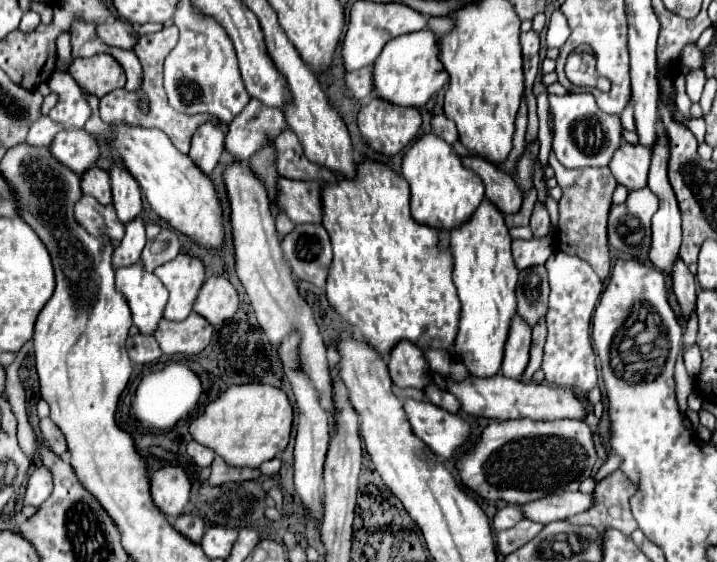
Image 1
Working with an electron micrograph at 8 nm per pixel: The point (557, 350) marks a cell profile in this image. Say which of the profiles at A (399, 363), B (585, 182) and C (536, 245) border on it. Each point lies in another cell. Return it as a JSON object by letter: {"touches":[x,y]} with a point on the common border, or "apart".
{"A":"apart","B":{"touches":[583,260]},"C":{"touches":[548,257]}}

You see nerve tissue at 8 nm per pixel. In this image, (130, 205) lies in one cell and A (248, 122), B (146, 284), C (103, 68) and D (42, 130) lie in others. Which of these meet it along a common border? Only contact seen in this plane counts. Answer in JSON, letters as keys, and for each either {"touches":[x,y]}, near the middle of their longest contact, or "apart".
{"A":"apart","B":"apart","C":"apart","D":"apart"}

